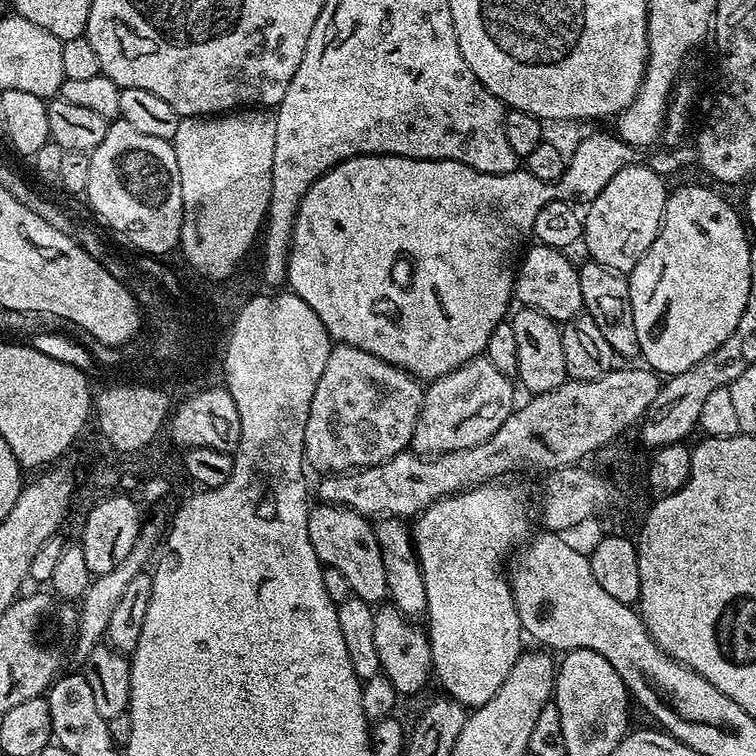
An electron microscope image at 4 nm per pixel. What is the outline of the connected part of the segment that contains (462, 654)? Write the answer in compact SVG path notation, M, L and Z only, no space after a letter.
M489 482L480 485L479 488L470 488L466 492L457 492L455 496L443 496L440 500L435 500L431 506L425 508L423 512L415 517L414 523L411 525L412 543L416 546L416 557L420 563L422 570L422 582L426 586L426 631L428 633L428 641L430 642L430 650L432 651L432 671L435 679L440 679L440 684L445 688L447 695L451 699L456 700L464 705L465 709L480 708L486 702L490 702L490 698L494 698L494 694L498 694L498 686L502 686L502 682L506 682L506 674L510 674L510 670L514 666L514 662L520 657L522 645L520 645L520 636L522 637L522 629L520 619L518 618L518 610L516 603L512 597L512 585L509 577L500 573L500 559L507 554L511 548L519 549L521 545L529 539L528 532L528 504L527 496L520 488L507 488L504 482Z

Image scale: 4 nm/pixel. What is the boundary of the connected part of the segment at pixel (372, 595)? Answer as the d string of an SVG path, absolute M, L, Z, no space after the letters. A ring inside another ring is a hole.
M317 503L308 514L308 533L310 534L310 546L314 546L314 554L318 554L320 563L325 568L333 568L346 577L350 582L350 590L353 596L364 600L373 606L381 603L380 599L388 596L386 586L386 566L382 566L382 550L378 550L378 538L373 521L367 516L359 516L353 508L345 508L343 504Z

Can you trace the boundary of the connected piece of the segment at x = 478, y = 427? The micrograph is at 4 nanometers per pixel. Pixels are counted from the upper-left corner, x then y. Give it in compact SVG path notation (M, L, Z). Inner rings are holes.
M486 356L468 360L462 366L431 381L423 396L422 410L415 423L411 449L417 455L440 455L470 449L490 439L515 411L513 381L490 364Z

